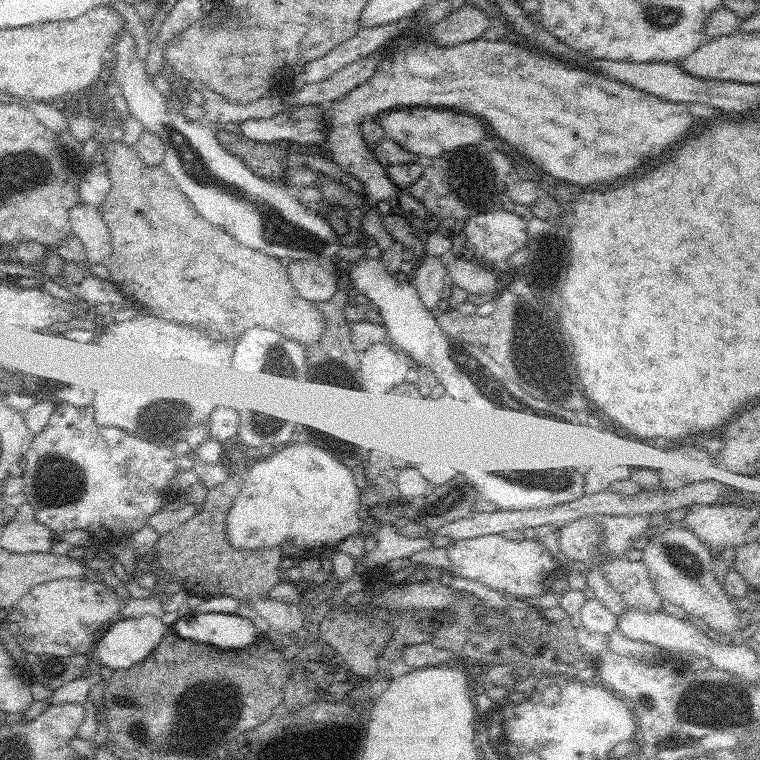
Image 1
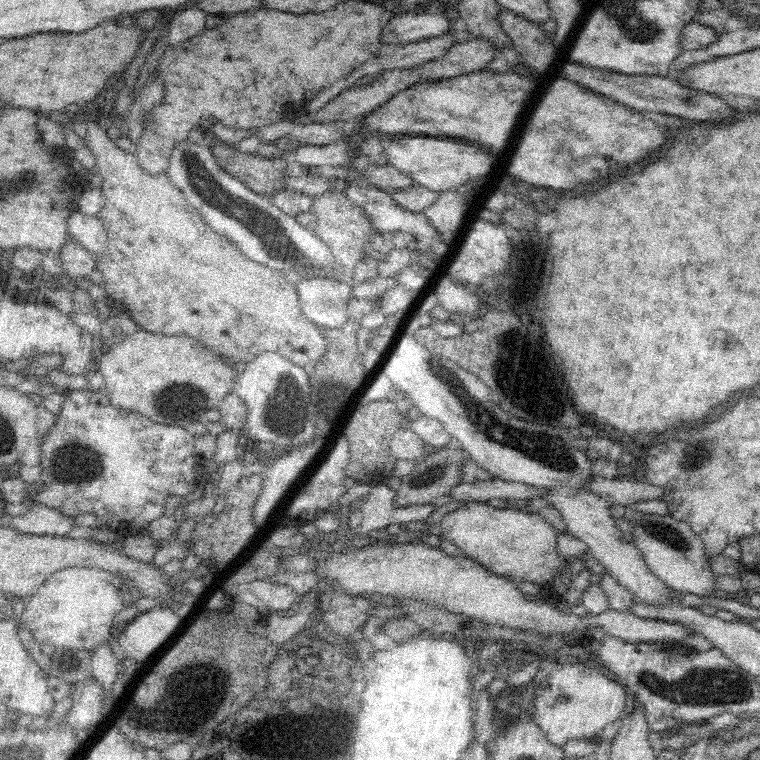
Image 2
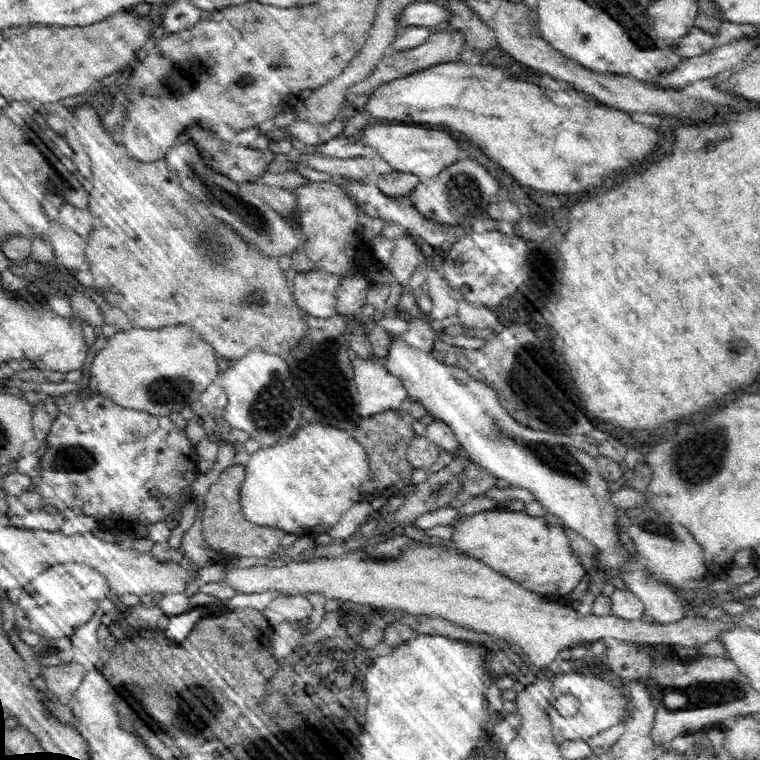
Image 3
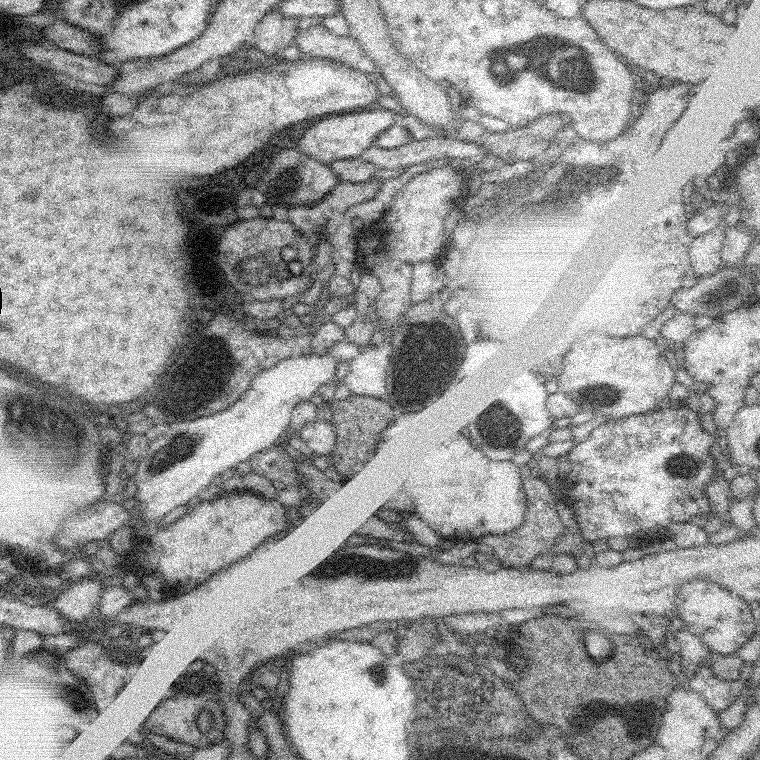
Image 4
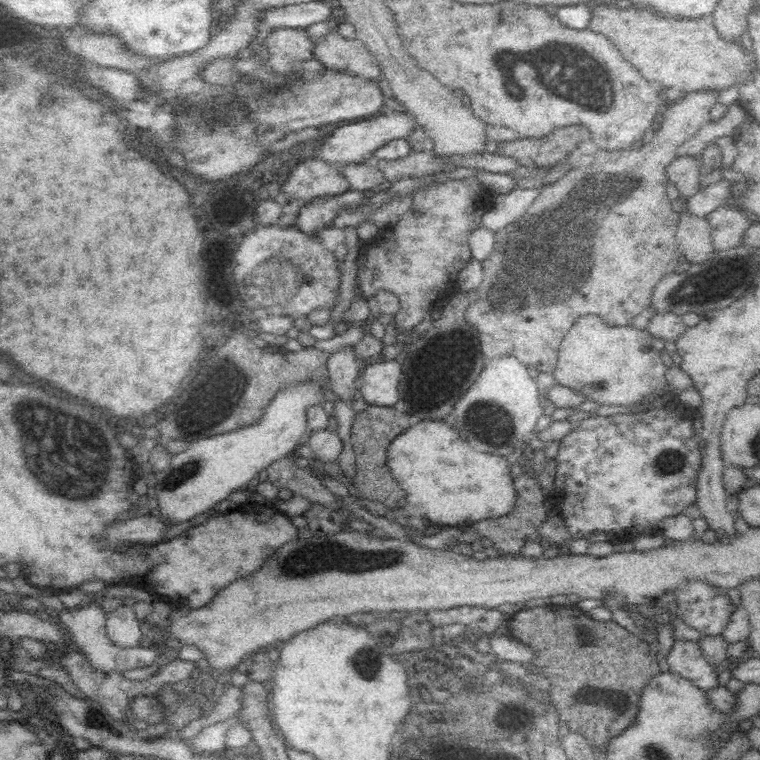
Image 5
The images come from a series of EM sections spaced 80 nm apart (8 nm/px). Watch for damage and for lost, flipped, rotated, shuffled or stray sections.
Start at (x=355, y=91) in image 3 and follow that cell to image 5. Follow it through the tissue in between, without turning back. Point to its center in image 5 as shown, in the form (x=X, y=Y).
(x=334, y=53)

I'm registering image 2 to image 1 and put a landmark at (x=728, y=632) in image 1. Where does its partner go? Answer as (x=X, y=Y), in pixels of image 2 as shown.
(x=728, y=613)

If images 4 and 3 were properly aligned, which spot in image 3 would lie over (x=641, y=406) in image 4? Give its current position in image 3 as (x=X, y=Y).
(x=125, y=400)

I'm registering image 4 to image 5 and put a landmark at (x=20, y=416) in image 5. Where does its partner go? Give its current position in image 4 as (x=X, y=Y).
(x=1, y=398)

